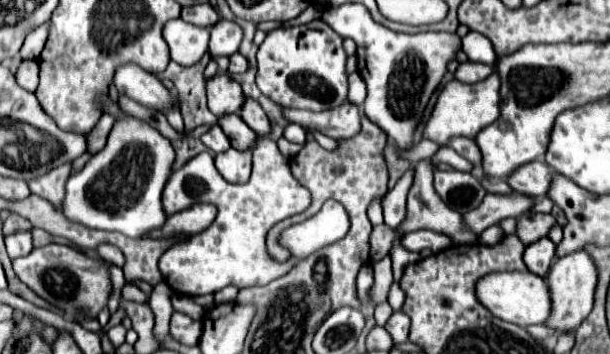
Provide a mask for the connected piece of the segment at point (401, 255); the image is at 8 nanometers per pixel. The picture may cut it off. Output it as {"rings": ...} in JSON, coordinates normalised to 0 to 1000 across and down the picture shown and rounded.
{"rings":[[[657,675],[648,681],[648,692],[644,692],[644,703],[641,703],[641,726],[644,726],[644,785],[648,794],[657,788],[661,760],[664,760],[670,743],[680,743],[684,732],[690,732],[687,715],[674,715],[674,709],[661,703],[661,698],[657,698]]]}

